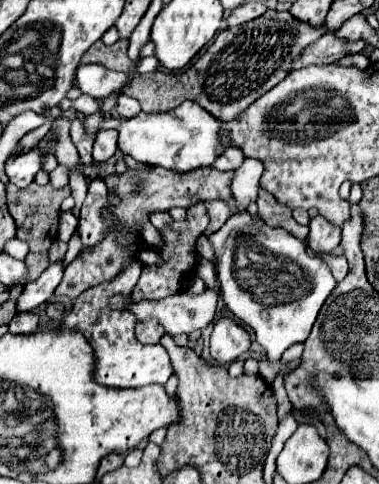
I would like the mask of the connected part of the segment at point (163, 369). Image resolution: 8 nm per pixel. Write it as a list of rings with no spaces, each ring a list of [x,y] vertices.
[[[133,261],[117,279],[111,283],[101,283],[95,287],[89,287],[85,293],[81,293],[75,299],[73,309],[65,315],[61,327],[71,327],[91,341],[95,353],[97,353],[97,367],[95,367],[95,379],[101,385],[107,387],[143,387],[149,383],[165,385],[167,379],[173,375],[173,365],[169,355],[165,353],[163,345],[143,345],[135,337],[135,323],[137,319],[127,309],[109,309],[107,301],[113,293],[129,295],[137,283],[141,273],[137,273],[137,261]]]

